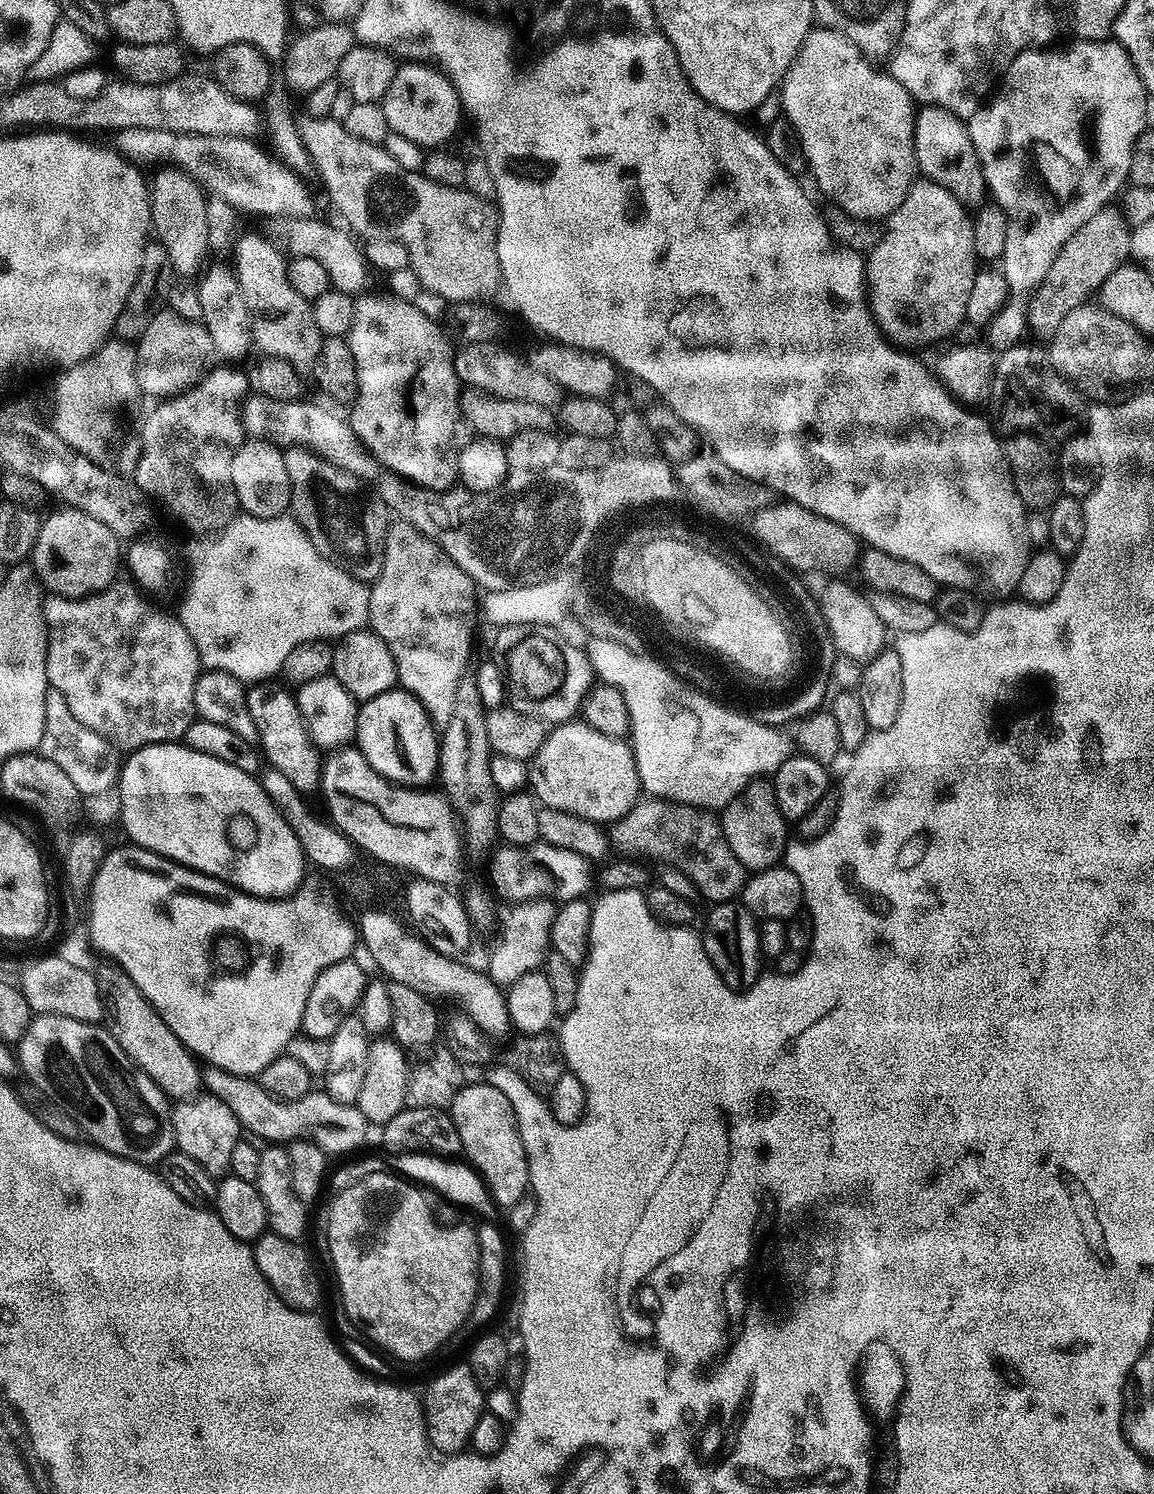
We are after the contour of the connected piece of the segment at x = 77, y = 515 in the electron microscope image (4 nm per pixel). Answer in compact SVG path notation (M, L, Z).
M67 506L57 509L57 512L41 519L38 542L34 542L30 563L36 571L36 579L51 595L71 600L93 596L109 588L117 579L116 571L122 568L120 537L115 536L107 526L102 526L102 522L90 518L90 514L82 514L82 510Z

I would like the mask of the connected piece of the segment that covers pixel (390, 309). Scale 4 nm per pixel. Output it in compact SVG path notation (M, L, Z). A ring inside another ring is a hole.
M360 294L355 297L354 306L354 326L350 326L346 337L350 346L350 354L354 354L354 366L358 370L358 394L354 403L351 405L350 423L354 434L359 438L364 447L376 457L381 465L384 464L389 473L403 476L405 480L419 484L422 488L429 488L431 492L449 491L457 483L456 463L460 457L460 452L466 443L466 425L460 408L462 397L462 385L454 370L454 344L448 341L448 336L419 308L416 304L411 304L408 300L399 300L396 296L364 296Z

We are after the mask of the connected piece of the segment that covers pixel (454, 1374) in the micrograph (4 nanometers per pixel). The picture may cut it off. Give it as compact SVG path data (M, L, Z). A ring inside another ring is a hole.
M460 1362L457 1368L448 1368L429 1382L428 1389L422 1392L422 1407L428 1443L437 1453L452 1458L469 1447L474 1426L478 1426L478 1418L486 1411L486 1396L471 1368L467 1363Z

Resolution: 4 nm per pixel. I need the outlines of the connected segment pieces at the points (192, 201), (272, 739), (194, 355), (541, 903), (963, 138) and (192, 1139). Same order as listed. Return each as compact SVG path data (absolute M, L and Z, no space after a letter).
M164 166L157 172L160 173L150 180L151 231L166 250L177 277L199 277L205 267L204 259L210 256L206 230L206 193L195 178L188 176L180 168Z
M256 682L244 693L250 718L260 735L259 751L271 767L282 770L282 774L286 774L286 778L294 782L300 793L310 794L312 791L315 793L320 787L321 749L308 737L295 695L283 683L280 683L281 685L276 683Z
M170 310L157 311L136 344L136 377L141 393L171 398L187 392L204 379L208 359L213 356L210 334L201 321L187 320Z
M551 899L522 900L511 905L508 913L503 913L500 928L500 941L492 950L488 960L486 975L495 984L513 984L522 974L535 972L545 963L552 942L552 923L556 917L557 905Z
M921 107L916 113L914 150L916 167L923 179L932 180L938 186L950 190L950 194L954 194L954 198L966 206L985 203L988 184L974 150L974 142L970 142L968 125L961 117L950 114L950 110L945 108Z
M197 1094L187 1100L178 1100L172 1104L172 1129L176 1139L175 1147L179 1151L190 1154L202 1170L206 1170L214 1178L220 1178L229 1171L231 1154L235 1144L242 1138L242 1129L238 1118L234 1118L231 1110L218 1102L218 1098L207 1094Z

